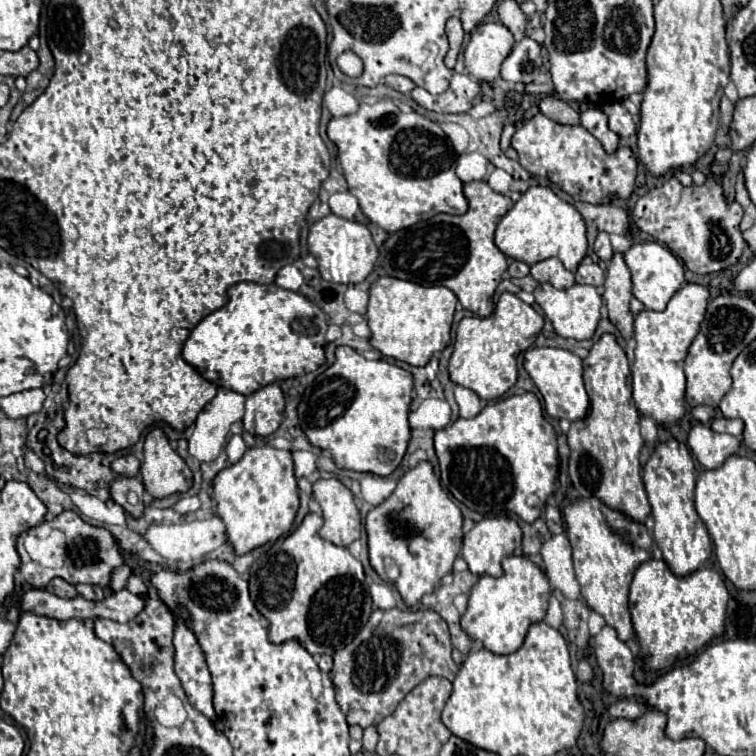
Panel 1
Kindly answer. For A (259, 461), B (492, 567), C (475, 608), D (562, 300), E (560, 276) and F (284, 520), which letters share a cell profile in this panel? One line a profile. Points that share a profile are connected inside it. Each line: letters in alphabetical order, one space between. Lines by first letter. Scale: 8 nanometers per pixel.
A F
B
C
D
E

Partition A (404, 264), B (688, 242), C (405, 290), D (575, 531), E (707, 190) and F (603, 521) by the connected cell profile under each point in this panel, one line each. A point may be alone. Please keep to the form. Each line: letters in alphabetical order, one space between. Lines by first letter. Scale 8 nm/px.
A
B E
C
D F

